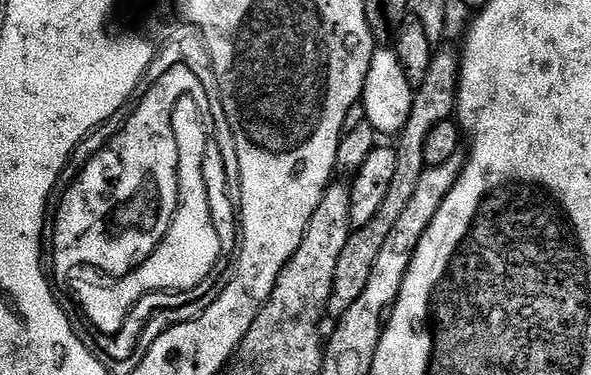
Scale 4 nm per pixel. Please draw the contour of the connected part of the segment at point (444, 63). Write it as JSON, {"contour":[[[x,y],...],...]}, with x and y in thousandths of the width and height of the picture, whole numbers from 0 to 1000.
{"contour":[[[751,139],[733,147],[728,165],[726,197],[714,229],[702,237],[697,261],[697,291],[694,293],[694,315],[687,325],[687,336],[673,355],[673,379],[668,376],[670,440],[667,451],[667,485],[660,485],[660,509],[655,512],[653,528],[646,536],[646,552],[640,557],[640,571],[633,571],[633,581],[626,581],[626,592],[619,592],[619,603],[601,611],[596,632],[585,645],[585,656],[579,667],[579,688],[572,688],[572,720],[565,731],[565,763],[562,765],[562,792],[555,797],[552,821],[557,835],[563,832],[563,845],[574,848],[582,840],[585,827],[592,827],[592,816],[599,816],[599,805],[606,805],[606,795],[613,784],[613,773],[619,773],[619,752],[626,752],[626,720],[633,720],[633,699],[640,699],[640,677],[646,669],[646,656],[653,648],[660,613],[667,613],[667,603],[673,592],[675,576],[687,560],[694,528],[701,520],[701,507],[712,483],[714,464],[719,451],[717,424],[719,403],[716,392],[721,384],[721,368],[728,352],[734,347],[750,320],[766,317],[772,299],[772,261],[778,229],[778,163],[780,152],[772,149],[765,139]]]}

